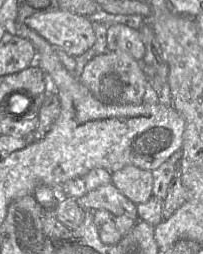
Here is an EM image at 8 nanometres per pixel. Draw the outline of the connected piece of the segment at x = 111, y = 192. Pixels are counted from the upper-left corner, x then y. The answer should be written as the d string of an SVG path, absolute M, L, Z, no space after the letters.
M102 185L76 199L77 203L86 211L105 209L113 217L126 215L139 220L137 205L124 196L114 185Z

